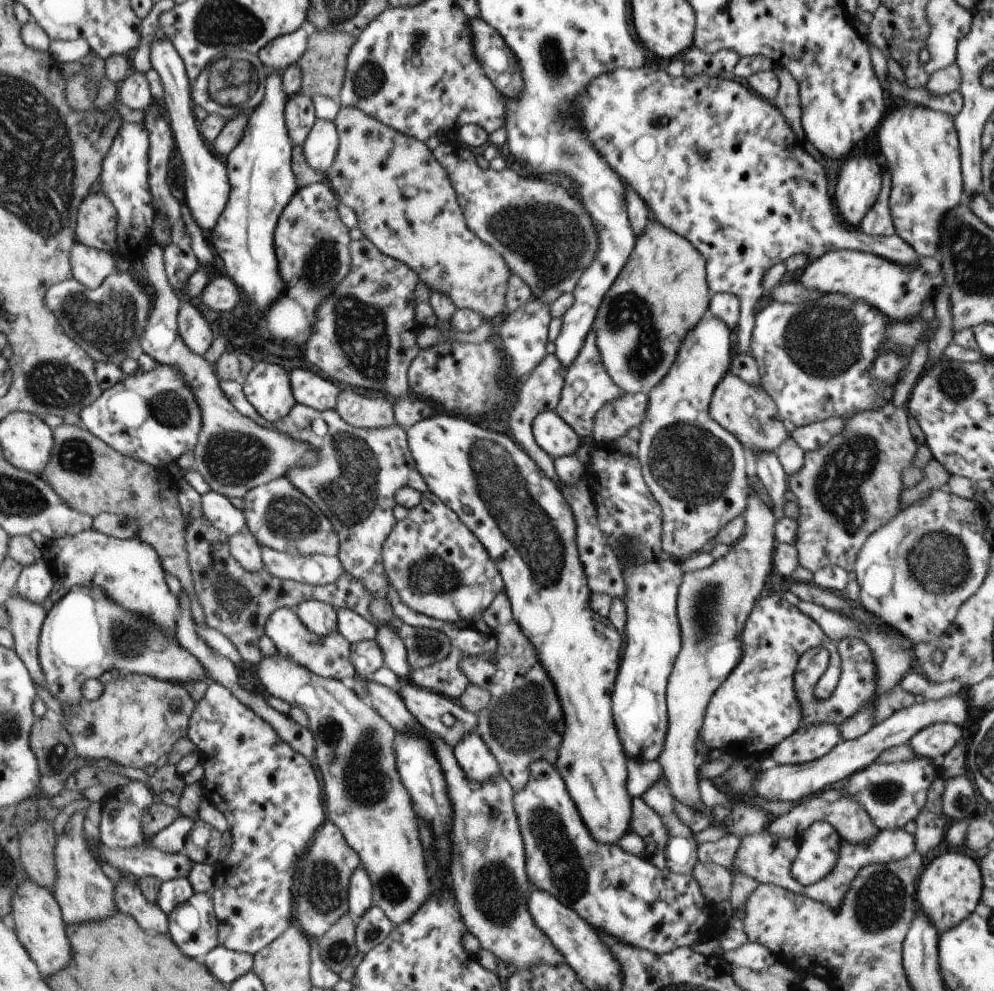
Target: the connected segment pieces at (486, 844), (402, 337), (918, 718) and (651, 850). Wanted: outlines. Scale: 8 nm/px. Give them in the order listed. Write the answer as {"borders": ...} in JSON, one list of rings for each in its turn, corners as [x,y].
{"borders":[[[[371,681],[366,684],[368,690],[367,701],[378,710],[378,714],[388,720],[388,722],[398,732],[424,732],[430,736],[432,742],[432,750],[436,755],[436,760],[440,762],[440,772],[444,775],[444,782],[448,789],[448,798],[452,802],[452,814],[454,814],[454,822],[452,822],[452,880],[454,880],[454,894],[456,902],[460,909],[460,916],[464,921],[464,926],[472,933],[480,943],[482,949],[489,950],[496,958],[526,970],[530,966],[552,966],[552,964],[564,964],[562,956],[558,954],[558,950],[554,948],[554,944],[534,926],[530,914],[528,914],[528,892],[533,886],[530,883],[528,874],[526,874],[526,856],[523,845],[522,835],[520,834],[518,818],[516,818],[516,810],[514,810],[514,791],[513,788],[504,778],[500,776],[492,776],[486,782],[476,782],[470,780],[468,774],[464,774],[463,768],[457,762],[454,756],[452,746],[448,746],[444,740],[430,734],[418,723],[418,720],[412,716],[412,713],[406,708],[402,698],[398,696],[398,691],[391,690],[389,687]]],[[[366,237],[350,242],[350,260],[352,266],[346,278],[334,288],[334,294],[324,298],[324,302],[316,308],[316,326],[306,342],[303,357],[343,387],[358,386],[387,392],[390,398],[396,396],[398,400],[409,393],[409,366],[420,352],[416,336],[421,327],[416,322],[418,303],[414,295],[420,278],[407,264],[380,252]]],[[[959,692],[957,695],[942,698],[942,700],[924,700],[912,704],[910,708],[904,708],[892,712],[890,718],[873,726],[864,736],[851,741],[840,741],[828,754],[822,758],[799,764],[779,765],[771,770],[762,770],[760,778],[752,782],[752,790],[756,796],[768,800],[768,802],[796,802],[811,795],[818,795],[828,784],[835,786],[848,779],[854,772],[870,766],[878,760],[880,754],[885,750],[894,748],[909,742],[909,740],[920,732],[922,728],[936,724],[936,722],[950,722],[961,726],[970,716],[970,706],[966,700],[967,694]]],[[[634,797],[632,800],[632,826],[628,830],[640,836],[646,844],[642,859],[650,860],[658,868],[667,868],[665,851],[668,830],[660,816],[653,812],[642,797]]]]}

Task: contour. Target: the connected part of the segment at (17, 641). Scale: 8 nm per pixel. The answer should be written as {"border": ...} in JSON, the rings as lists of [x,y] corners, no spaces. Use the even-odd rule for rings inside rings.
{"border":[[[15,591],[8,596],[6,608],[10,616],[9,630],[14,639],[13,649],[34,675],[36,682],[46,687],[46,678],[38,656],[38,645],[47,612],[42,607],[42,603],[28,602],[28,598],[18,596]]]}

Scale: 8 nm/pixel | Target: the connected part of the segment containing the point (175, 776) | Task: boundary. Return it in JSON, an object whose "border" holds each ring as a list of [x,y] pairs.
{"border":[[[168,763],[168,766],[159,767],[151,776],[148,785],[158,801],[167,803],[180,813],[179,800],[186,784],[175,765]]]}

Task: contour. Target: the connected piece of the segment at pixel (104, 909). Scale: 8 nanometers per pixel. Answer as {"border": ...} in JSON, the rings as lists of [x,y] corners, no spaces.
{"border":[[[78,810],[65,825],[60,834],[59,844],[55,846],[55,865],[58,880],[55,882],[54,895],[62,908],[66,924],[84,924],[110,918],[118,909],[115,902],[115,883],[104,874],[100,862],[91,854],[83,828],[85,811]]]}

